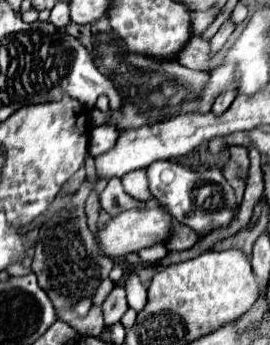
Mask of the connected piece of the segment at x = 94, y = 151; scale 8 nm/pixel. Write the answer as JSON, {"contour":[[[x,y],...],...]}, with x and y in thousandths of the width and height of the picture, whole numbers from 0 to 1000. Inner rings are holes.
{"contour":[[[422,362],[356,368],[330,386],[326,432],[344,455],[400,441],[422,426],[441,380]]]}

